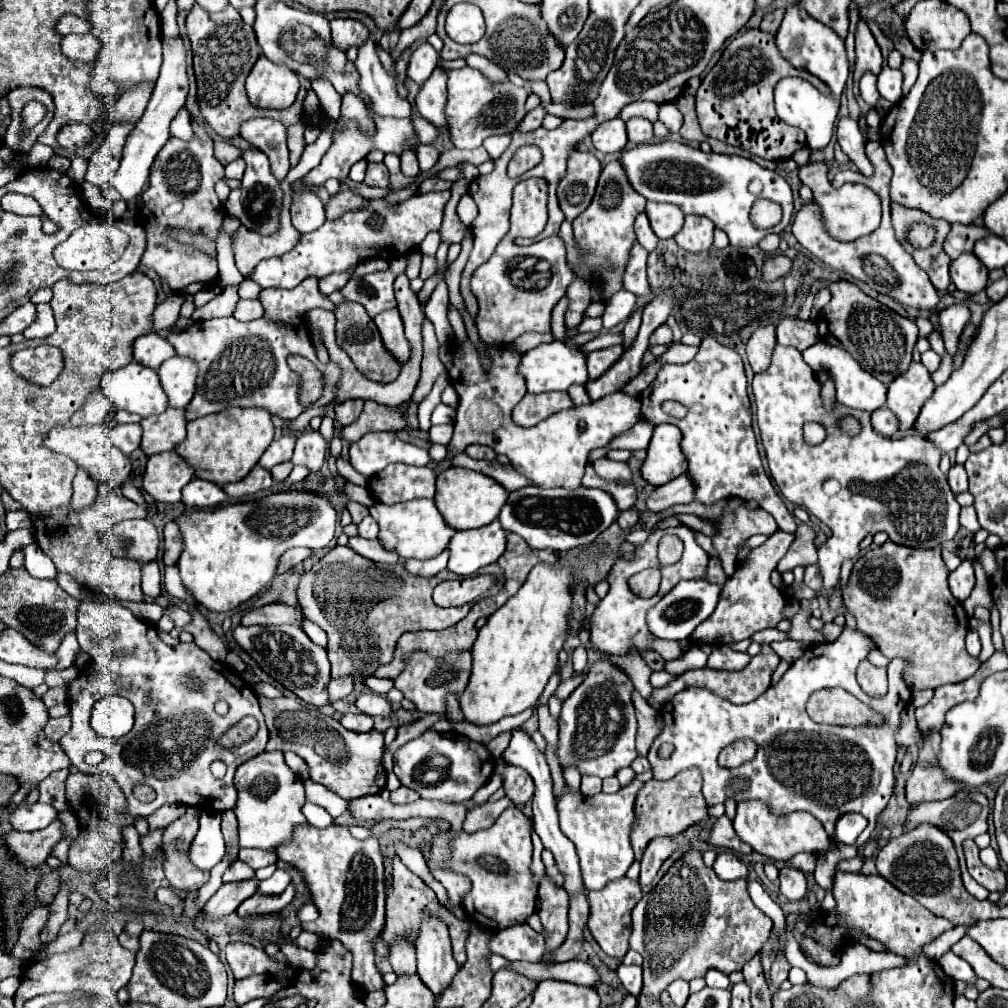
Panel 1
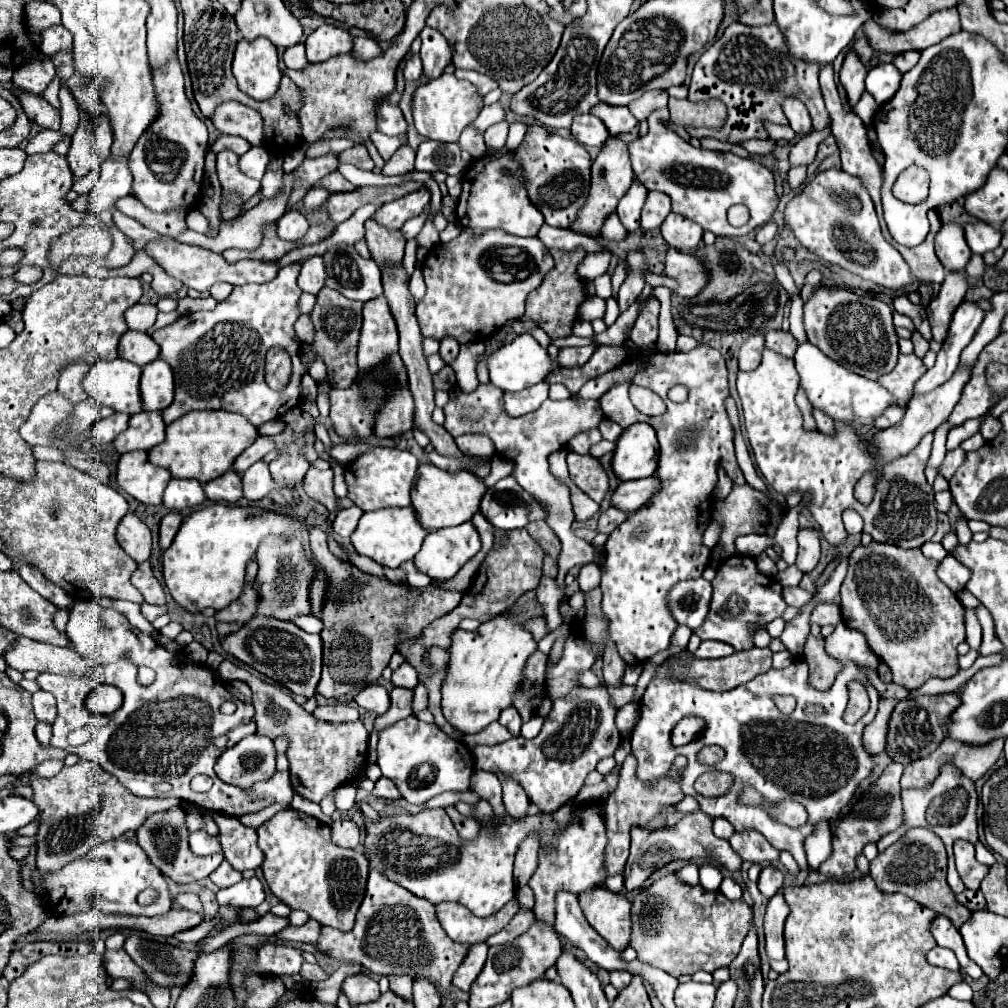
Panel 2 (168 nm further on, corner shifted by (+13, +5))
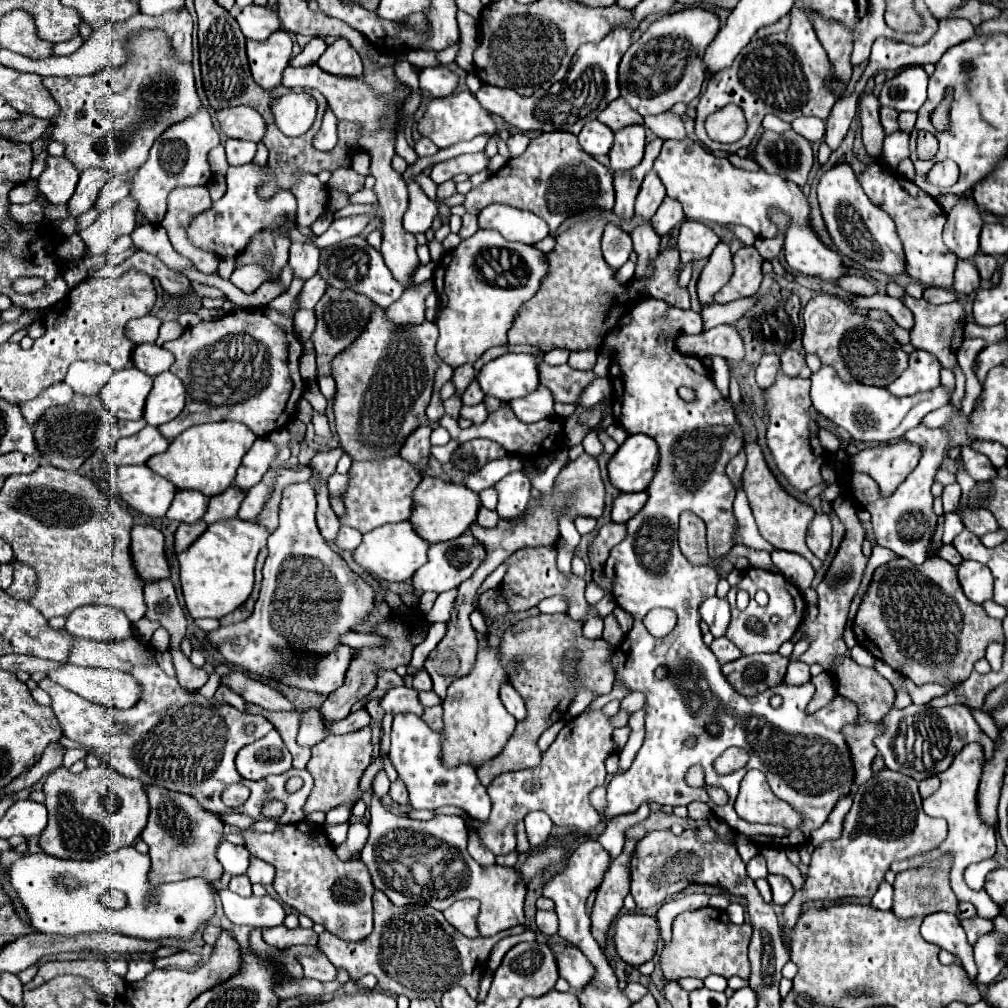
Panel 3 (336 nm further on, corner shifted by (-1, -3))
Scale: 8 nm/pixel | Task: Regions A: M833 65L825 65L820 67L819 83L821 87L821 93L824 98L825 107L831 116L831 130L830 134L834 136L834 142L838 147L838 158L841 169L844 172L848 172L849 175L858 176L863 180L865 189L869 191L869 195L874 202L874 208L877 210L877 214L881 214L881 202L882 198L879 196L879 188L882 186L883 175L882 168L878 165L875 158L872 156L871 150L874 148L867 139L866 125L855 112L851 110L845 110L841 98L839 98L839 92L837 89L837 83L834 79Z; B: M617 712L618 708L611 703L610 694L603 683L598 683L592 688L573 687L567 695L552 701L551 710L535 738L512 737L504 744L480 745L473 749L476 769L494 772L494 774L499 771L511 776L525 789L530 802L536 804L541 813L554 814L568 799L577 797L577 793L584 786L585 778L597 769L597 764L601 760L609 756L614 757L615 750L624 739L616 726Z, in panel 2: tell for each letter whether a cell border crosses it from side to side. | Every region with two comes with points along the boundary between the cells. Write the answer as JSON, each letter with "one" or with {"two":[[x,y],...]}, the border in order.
{"A":"one","B":"one"}

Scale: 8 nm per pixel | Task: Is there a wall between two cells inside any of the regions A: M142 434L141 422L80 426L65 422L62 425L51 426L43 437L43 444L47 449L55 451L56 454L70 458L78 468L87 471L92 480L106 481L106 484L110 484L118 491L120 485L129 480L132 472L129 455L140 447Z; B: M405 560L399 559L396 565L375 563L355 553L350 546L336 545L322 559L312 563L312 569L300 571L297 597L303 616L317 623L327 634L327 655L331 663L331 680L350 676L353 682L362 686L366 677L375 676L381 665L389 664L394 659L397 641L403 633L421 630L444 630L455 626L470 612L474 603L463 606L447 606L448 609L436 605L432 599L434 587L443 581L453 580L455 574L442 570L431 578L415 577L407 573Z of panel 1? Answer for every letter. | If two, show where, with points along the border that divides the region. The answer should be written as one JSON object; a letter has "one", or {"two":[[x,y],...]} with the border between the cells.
{"A":{"two":[[111,425],[108,429],[109,440],[128,456]]},"B":"one"}

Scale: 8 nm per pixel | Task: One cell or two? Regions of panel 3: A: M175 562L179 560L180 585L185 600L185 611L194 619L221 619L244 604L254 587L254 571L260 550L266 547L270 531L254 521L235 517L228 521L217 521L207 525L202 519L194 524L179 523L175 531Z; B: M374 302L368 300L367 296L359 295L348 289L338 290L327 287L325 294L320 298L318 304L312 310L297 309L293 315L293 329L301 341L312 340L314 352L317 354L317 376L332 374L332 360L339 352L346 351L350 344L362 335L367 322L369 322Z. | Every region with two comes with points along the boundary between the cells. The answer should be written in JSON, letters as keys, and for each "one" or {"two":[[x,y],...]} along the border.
{"A":{"two":[[208,525],[197,539],[175,554]]},"B":{"two":[[314,309],[315,325],[310,339]]}}

